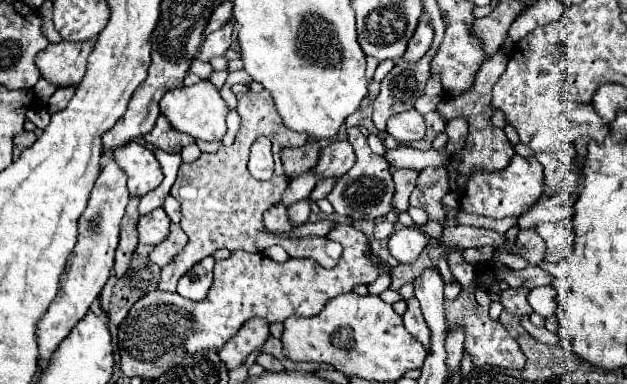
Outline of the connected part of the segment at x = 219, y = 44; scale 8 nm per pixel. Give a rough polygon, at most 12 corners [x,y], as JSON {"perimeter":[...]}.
{"perimeter":[[233,24],[207,34],[199,60],[223,56],[231,46]]}

